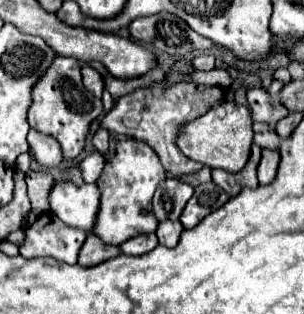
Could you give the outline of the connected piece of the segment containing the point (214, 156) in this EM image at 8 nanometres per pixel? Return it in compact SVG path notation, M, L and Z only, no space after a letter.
M222 101L220 105L212 107L206 115L202 115L190 123L184 123L180 127L176 145L192 161L198 161L212 169L224 169L228 173L238 173L248 161L252 137L254 137L254 133L252 133L250 109L244 105Z

